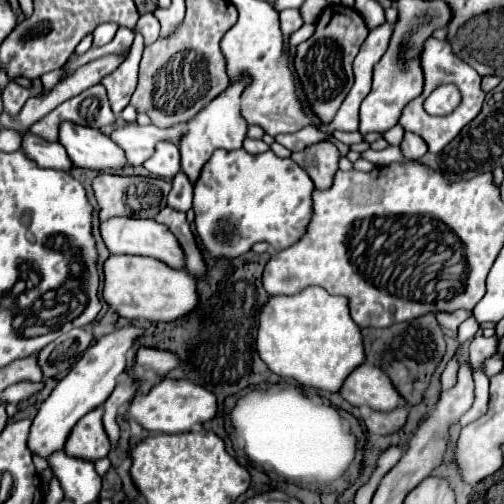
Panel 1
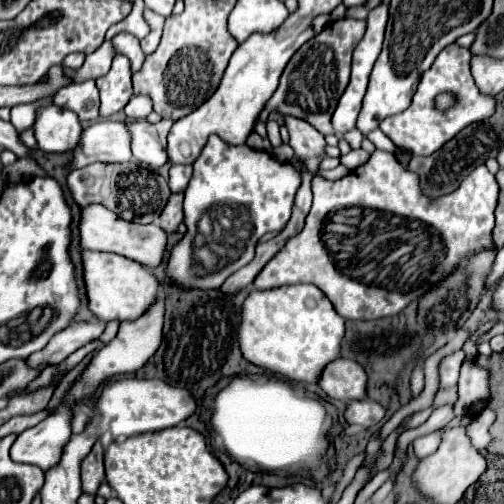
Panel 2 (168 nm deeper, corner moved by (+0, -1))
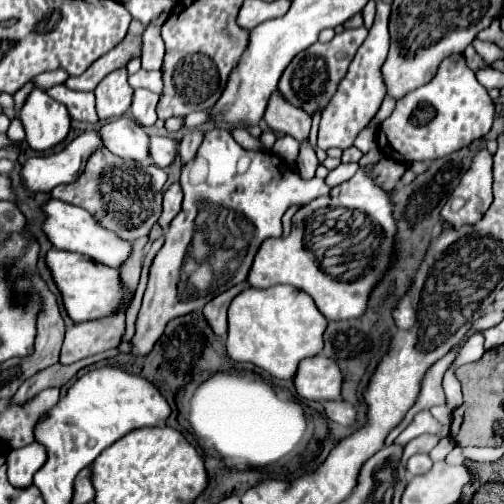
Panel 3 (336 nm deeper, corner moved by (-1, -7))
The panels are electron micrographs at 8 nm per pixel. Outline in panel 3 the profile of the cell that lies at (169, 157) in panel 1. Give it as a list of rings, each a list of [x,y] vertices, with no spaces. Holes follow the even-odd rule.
[[[129,117],[113,119],[99,129],[105,147],[123,157],[133,161],[149,161],[149,135],[143,131],[139,123]]]

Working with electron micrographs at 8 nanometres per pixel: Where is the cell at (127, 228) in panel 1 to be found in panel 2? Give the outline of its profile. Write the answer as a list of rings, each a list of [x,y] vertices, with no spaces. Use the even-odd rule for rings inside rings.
[[[86,205],[80,209],[82,217],[80,217],[80,247],[82,249],[92,249],[92,251],[108,251],[108,253],[116,253],[122,257],[128,257],[132,261],[138,261],[140,265],[154,269],[162,263],[164,259],[164,249],[166,249],[166,233],[150,223],[150,225],[140,225],[140,223],[130,223],[120,219],[116,213],[112,213],[110,209],[106,209],[104,205]]]

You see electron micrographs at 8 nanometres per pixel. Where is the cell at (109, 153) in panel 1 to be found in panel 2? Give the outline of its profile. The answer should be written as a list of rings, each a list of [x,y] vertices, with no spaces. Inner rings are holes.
[[[54,103],[36,111],[36,121],[32,129],[38,147],[46,153],[72,151],[80,143],[82,133],[78,115],[70,109],[60,109]]]

